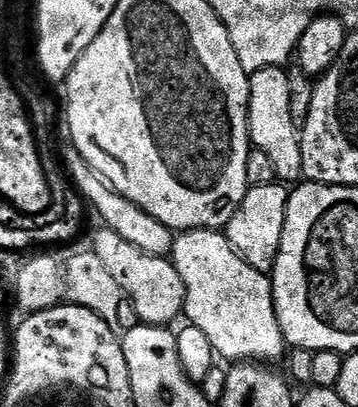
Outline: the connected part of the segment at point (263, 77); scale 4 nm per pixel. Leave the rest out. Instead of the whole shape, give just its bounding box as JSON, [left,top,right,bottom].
[250,67,303,185]

